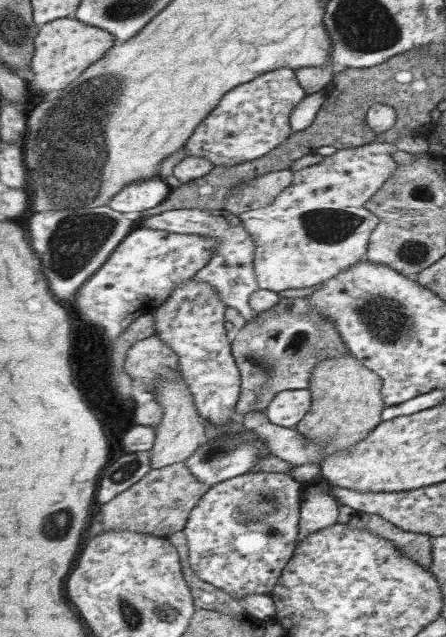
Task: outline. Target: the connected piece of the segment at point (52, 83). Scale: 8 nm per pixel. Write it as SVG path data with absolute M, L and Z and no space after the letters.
M75 17L61 18L40 25L35 39L36 52L30 65L31 71L37 75L29 87L32 96L38 98L42 94L65 89L77 77L81 77L93 63L103 59L103 55L113 48L115 41L115 35L111 35L109 31L90 26Z

